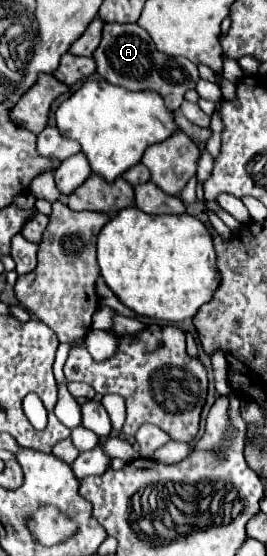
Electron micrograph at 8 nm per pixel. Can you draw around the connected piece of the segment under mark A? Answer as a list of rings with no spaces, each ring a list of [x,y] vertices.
[[[105,24],[103,40],[93,54],[97,72],[111,84],[127,90],[155,90],[165,98],[165,106],[175,112],[183,102],[183,94],[193,90],[199,82],[199,72],[193,62],[181,56],[161,54],[149,34],[139,24]]]

